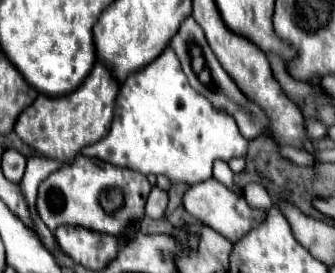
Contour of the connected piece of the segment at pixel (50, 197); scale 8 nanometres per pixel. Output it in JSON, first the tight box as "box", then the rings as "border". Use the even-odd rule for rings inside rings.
{"box":[36,157,152,235],"border":[[[78,157],[72,165],[62,167],[60,171],[54,171],[48,175],[40,187],[38,187],[38,199],[36,199],[36,211],[38,217],[46,223],[50,231],[56,231],[60,225],[76,225],[76,227],[86,227],[96,233],[104,235],[122,235],[124,231],[132,231],[132,227],[144,219],[144,205],[148,199],[152,185],[148,183],[146,175],[126,169],[126,167],[116,167],[98,159],[90,157]],[[112,189],[122,189],[124,191],[124,209],[118,211],[116,215],[108,215],[102,211],[98,203],[98,195],[102,191]]]}

